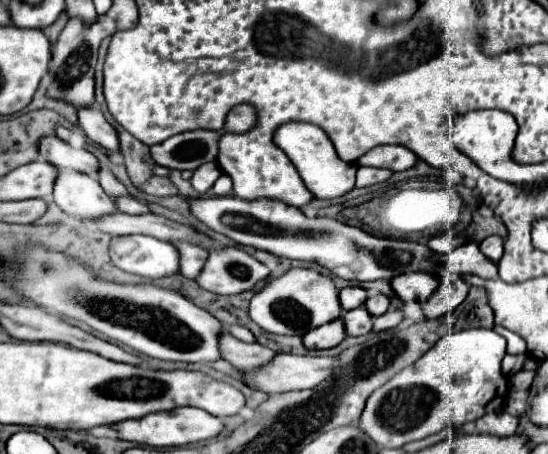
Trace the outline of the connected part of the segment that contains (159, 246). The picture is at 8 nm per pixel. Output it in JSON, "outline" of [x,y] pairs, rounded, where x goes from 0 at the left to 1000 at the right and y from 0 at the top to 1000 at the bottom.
{"outline":[[[228,518],[203,526],[203,575],[232,597],[272,615],[327,601],[327,562],[316,540],[272,518]]]}

